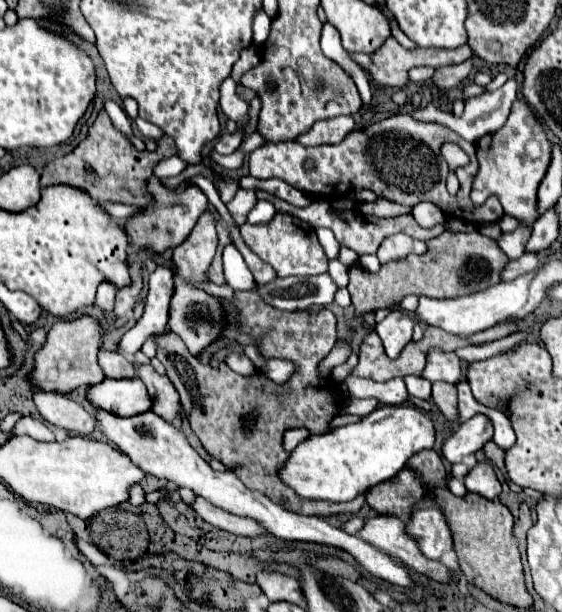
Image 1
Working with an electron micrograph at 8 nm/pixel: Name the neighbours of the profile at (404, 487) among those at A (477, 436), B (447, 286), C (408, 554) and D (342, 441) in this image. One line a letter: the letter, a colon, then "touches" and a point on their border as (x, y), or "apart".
A: apart
B: apart
C: touches (394, 515)
D: touches (384, 481)

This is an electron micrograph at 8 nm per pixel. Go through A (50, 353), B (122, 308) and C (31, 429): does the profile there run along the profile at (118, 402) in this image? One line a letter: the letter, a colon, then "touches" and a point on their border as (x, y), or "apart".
A: touches (98, 383)
B: apart
C: apart

